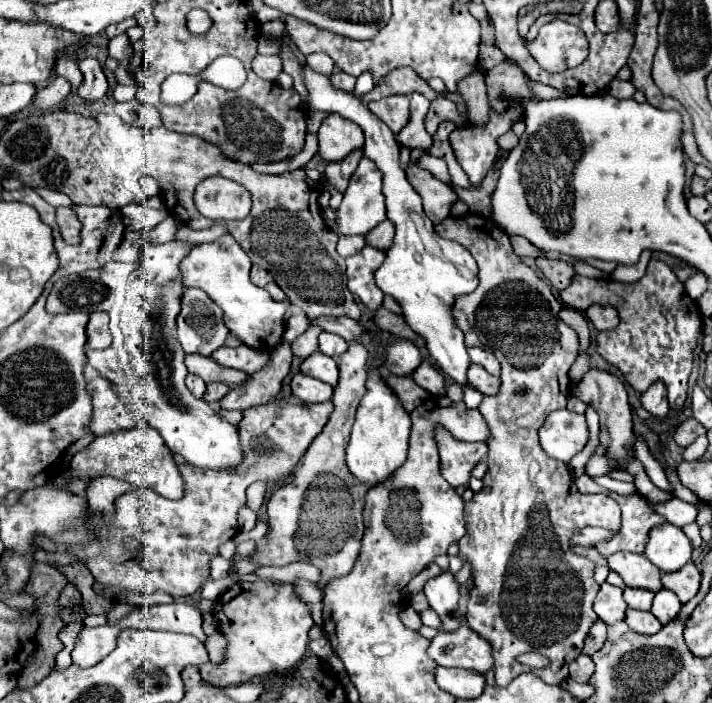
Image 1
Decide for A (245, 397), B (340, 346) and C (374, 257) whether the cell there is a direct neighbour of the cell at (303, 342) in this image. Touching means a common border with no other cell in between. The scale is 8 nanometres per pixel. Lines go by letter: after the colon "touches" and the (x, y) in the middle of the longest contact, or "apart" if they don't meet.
A: touches (291, 349)
B: touches (318, 339)
C: apart

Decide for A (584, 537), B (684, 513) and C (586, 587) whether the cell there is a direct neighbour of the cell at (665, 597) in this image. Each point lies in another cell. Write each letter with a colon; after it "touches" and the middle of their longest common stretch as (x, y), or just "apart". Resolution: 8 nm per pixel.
A: apart
B: apart
C: apart

